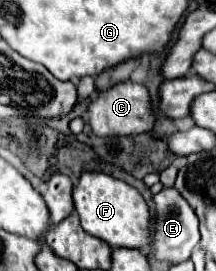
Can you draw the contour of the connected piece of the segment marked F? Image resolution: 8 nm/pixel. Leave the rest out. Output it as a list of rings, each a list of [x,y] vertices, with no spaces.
[[[83,172],[73,188],[73,204],[81,226],[107,242],[111,248],[145,248],[149,246],[149,206],[143,196],[123,180],[103,172]]]

